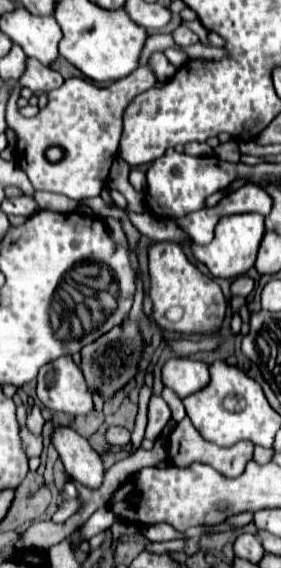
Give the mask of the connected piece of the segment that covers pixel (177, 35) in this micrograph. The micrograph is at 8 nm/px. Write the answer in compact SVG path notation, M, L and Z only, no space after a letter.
M181 25L181 27L177 27L173 31L173 39L175 39L175 43L179 47L189 47L189 45L195 45L199 41L199 37L189 27L185 27L185 25Z

